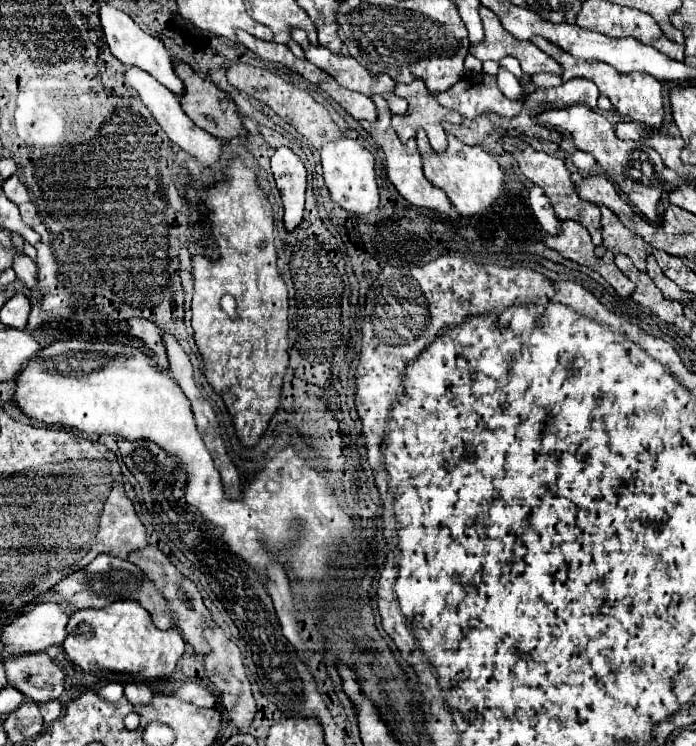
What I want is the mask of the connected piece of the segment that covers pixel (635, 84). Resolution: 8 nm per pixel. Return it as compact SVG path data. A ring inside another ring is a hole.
M533 37L531 41L535 41L535 45L539 49L543 49L547 55L551 55L561 67L563 67L563 81L575 79L575 77L585 77L589 81L593 81L599 87L601 95L607 95L609 101L613 103L615 111L621 113L621 117L629 119L629 121L637 121L643 123L645 127L651 129L659 129L663 125L663 117L665 117L665 109L663 109L663 93L661 93L661 83L649 75L621 75L617 73L611 65L601 63L601 61L585 61L585 59L575 59L569 53L565 53L563 49L559 49L555 43L543 39L543 37Z

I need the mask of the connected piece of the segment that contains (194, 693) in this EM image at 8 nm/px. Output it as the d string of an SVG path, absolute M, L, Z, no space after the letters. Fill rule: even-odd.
M185 683L181 689L177 689L173 693L173 697L177 699L183 699L183 701L189 701L197 707L215 707L215 697L209 689L201 687L199 683Z

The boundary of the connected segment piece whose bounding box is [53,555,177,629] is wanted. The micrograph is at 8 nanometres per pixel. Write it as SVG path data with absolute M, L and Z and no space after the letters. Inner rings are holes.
M99 555L85 569L75 571L63 581L59 581L53 591L61 593L73 611L87 609L87 607L107 607L113 601L133 599L151 613L153 623L159 629L177 629L173 621L173 613L167 609L167 601L163 601L163 593L159 593L159 589L151 585L151 579L137 565L131 565L131 561L123 561L117 557L109 557L109 555Z

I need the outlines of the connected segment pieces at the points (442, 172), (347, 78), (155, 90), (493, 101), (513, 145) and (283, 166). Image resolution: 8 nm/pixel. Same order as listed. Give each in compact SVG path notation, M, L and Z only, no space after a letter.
M421 129L417 133L417 147L419 147L421 159L423 159L423 173L425 173L427 181L431 185L443 189L461 215L465 215L465 217L481 215L481 213L489 211L493 207L493 203L503 195L505 173L501 171L497 159L483 147L463 145L457 141L457 137L449 135L447 151L443 155L437 155L431 149L425 131L421 131Z
M293 29L293 39L303 47L305 57L307 57L313 65L317 65L317 67L323 69L325 73L329 73L339 85L343 85L343 87L347 87L347 89L351 89L351 91L359 91L359 93L369 95L369 97L371 97L371 95L381 95L383 99L387 99L387 103L389 103L393 115L407 115L407 101L395 95L395 81L393 81L391 77L387 77L387 75L371 75L363 65L359 65L359 63L357 63L353 57L349 57L349 55L335 55L335 53L331 53L331 51L325 49L325 47L315 47L315 45L311 45L309 39L307 39L307 35L305 35L303 31L299 31L299 29Z
M127 67L125 69L125 79L131 87L137 89L141 101L145 103L145 107L153 113L155 121L161 125L161 129L167 133L167 137L177 143L183 151L187 151L189 155L193 155L195 159L199 159L203 165L215 165L219 155L221 155L221 141L215 139L211 133L203 131L201 127L197 127L187 115L185 111L181 109L181 103L179 103L179 97L175 93L171 93L165 85L161 85L157 79L153 79L147 71L143 69L135 69L135 67Z
M467 73L451 89L437 95L439 105L461 113L467 119L475 119L483 113L497 113L501 117L517 117L523 109L521 101L507 99L493 75L485 73Z
M505 137L505 139L503 139L503 149L505 149L505 151L511 151L511 153L515 155L515 159L517 159L517 163L519 163L523 175L525 175L527 179L531 179L535 185L539 185L539 187L545 191L545 195L551 199L553 209L555 209L555 213L557 213L559 219L563 219L563 221L565 221L565 219L573 219L573 221L583 223L583 225L587 227L587 231L591 233L595 245L603 245L603 243L601 243L603 239L601 239L600 207L597 204L587 203L587 201L579 199L579 193L577 193L577 189L575 189L575 183L571 181L571 175L569 175L565 163L563 163L561 159L551 157L551 155L541 153L541 151L535 151L533 147L529 147L527 143L519 141L517 137Z
M289 147L275 149L271 157L271 169L285 207L285 227L291 231L301 223L303 217L307 171L303 161Z

